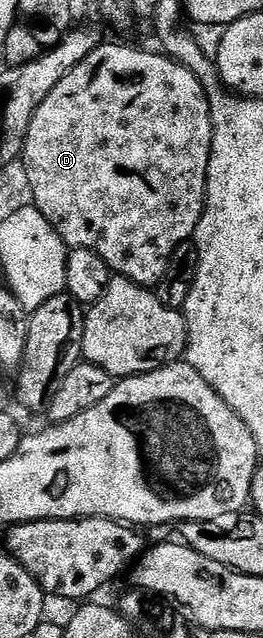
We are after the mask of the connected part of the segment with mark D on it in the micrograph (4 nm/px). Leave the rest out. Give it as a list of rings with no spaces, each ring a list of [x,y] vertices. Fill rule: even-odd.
[[[102,42],[101,46],[96,47],[83,62],[75,65],[75,69],[71,69],[71,73],[67,73],[67,77],[63,77],[63,81],[59,81],[55,89],[51,89],[43,105],[39,105],[27,129],[23,152],[27,176],[34,193],[33,206],[39,209],[39,213],[43,213],[43,217],[47,217],[47,221],[51,221],[51,225],[57,230],[65,246],[70,249],[94,251],[99,257],[103,257],[103,261],[109,266],[114,276],[129,279],[133,283],[139,283],[148,288],[164,280],[169,273],[169,264],[184,248],[181,246],[188,239],[190,242],[197,234],[201,214],[205,211],[207,165],[213,144],[209,96],[206,95],[203,85],[199,85],[195,73],[188,71],[182,63],[170,59],[164,53],[154,51],[140,51],[137,47],[124,47],[121,43]]]

